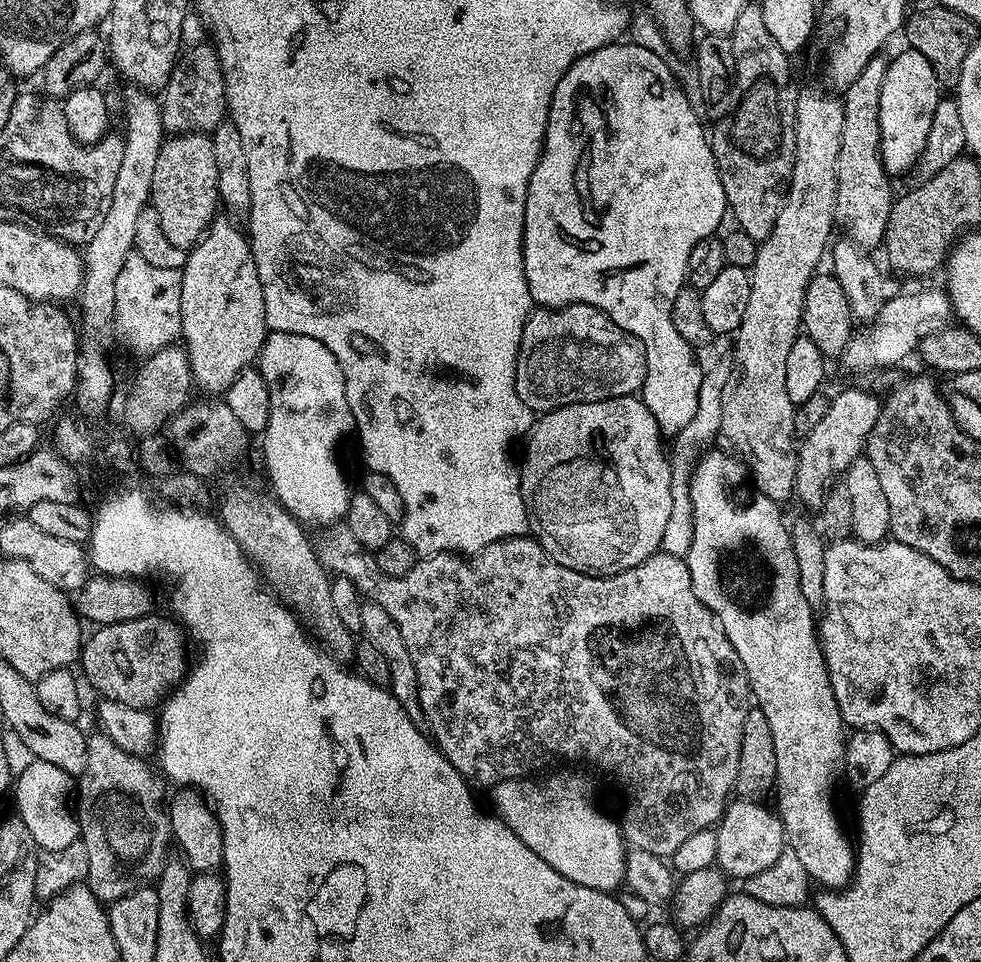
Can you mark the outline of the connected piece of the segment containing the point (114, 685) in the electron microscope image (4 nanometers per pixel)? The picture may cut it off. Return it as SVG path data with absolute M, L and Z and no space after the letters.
M149 614L137 620L123 620L117 624L101 624L92 637L83 641L80 650L78 668L84 671L92 688L106 700L113 700L122 706L151 709L152 704L159 705L184 680L184 640L181 629L171 619L166 620L157 614Z

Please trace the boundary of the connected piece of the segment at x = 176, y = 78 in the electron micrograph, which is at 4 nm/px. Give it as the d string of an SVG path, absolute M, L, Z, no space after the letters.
M212 42L207 43L200 44L197 48L190 49L189 52L187 49L172 67L168 84L162 89L162 95L158 100L165 133L202 132L211 134L217 126L225 123L228 116L226 82L222 74L220 59L216 53L216 45Z

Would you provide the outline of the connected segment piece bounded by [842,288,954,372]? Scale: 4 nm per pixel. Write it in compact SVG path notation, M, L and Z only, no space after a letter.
M924 288L921 292L904 292L884 301L882 310L867 326L855 333L842 355L842 362L852 372L868 372L871 368L888 368L900 364L915 353L930 334L949 327L954 313L947 291Z

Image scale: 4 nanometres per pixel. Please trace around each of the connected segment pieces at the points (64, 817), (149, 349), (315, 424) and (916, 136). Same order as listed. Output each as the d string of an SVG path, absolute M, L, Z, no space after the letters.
M35 759L24 772L17 775L14 792L15 788L17 817L30 829L41 851L59 854L79 839L80 823L72 807L72 797L70 798L70 792L72 790L73 793L74 790L74 778L68 772L53 763Z
M133 254L122 262L122 274L114 285L116 295L115 331L140 355L153 356L158 350L177 343L182 330L182 282L177 270L162 270L146 262L138 254Z
M269 331L264 341L262 371L264 381L270 385L270 415L262 433L264 464L268 467L268 480L272 483L275 499L299 522L313 520L316 524L328 526L339 521L336 520L339 516L340 519L347 517L350 491L344 481L344 472L336 461L336 443L343 438L348 427L353 427L354 421L346 402L344 375L342 366L338 366L338 358L334 358L327 344L318 342L318 338Z
M903 50L888 61L886 78L882 78L882 99L878 105L880 127L880 153L885 170L889 174L908 172L917 167L930 124L934 122L934 110L942 98L942 86L934 74L934 66L922 58L922 54Z

